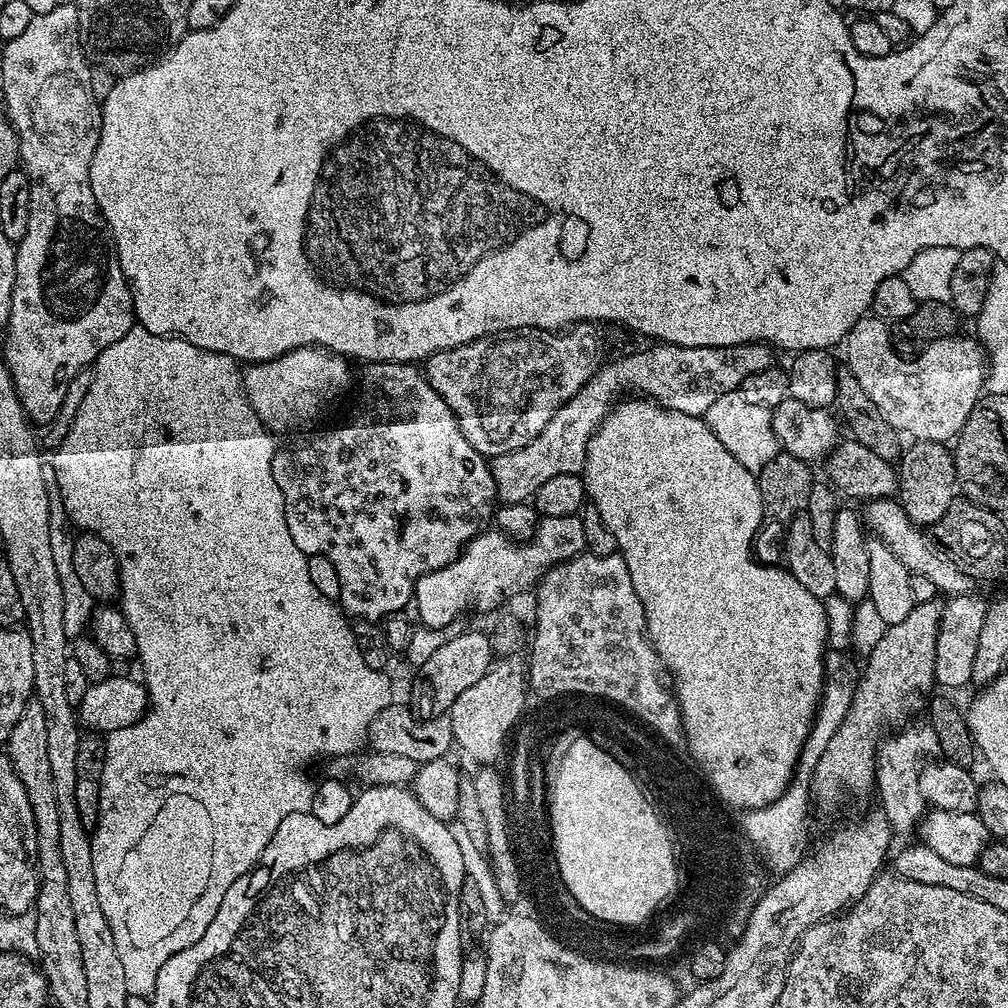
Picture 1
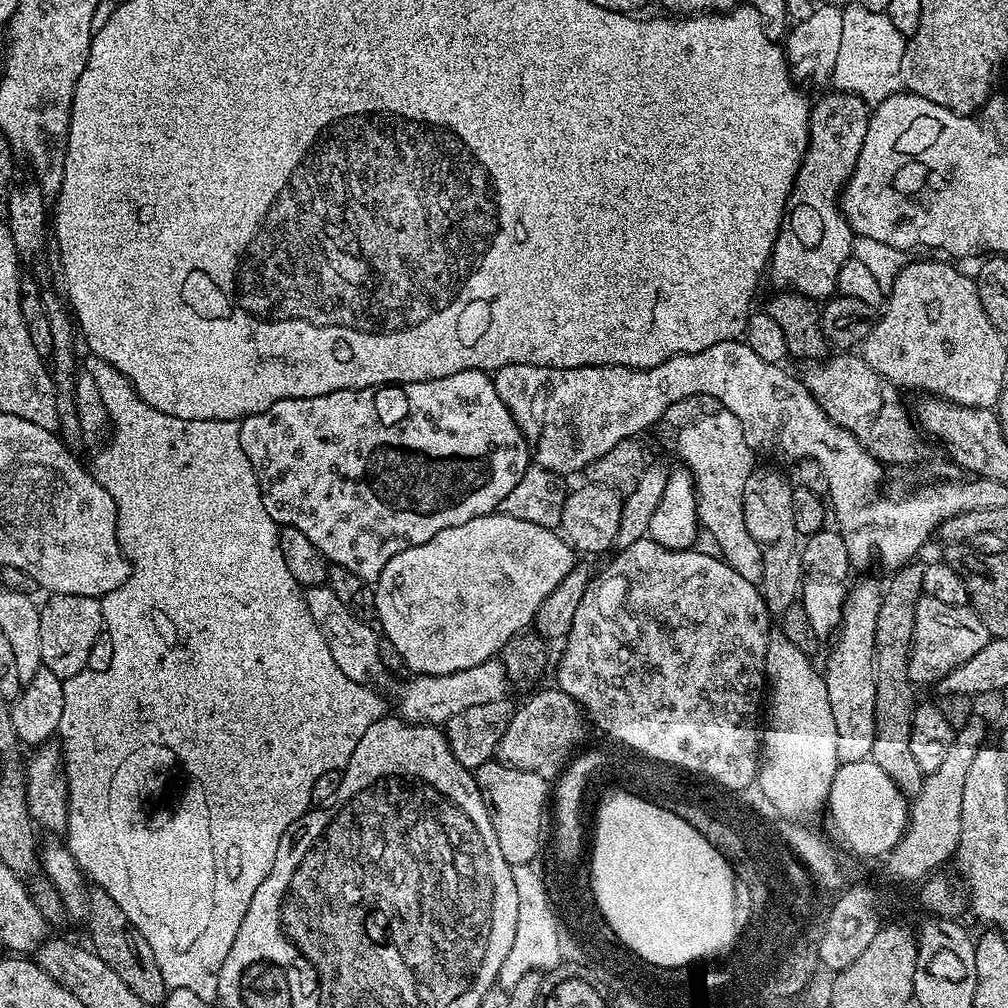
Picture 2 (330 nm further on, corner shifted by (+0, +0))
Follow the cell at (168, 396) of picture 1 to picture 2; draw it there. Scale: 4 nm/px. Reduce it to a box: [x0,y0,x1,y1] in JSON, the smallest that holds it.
[58,355,385,1001]

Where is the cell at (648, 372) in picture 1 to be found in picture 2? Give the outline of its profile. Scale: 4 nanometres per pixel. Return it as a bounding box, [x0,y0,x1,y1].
[770,90,870,302]

